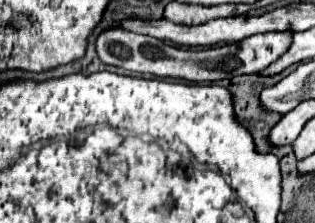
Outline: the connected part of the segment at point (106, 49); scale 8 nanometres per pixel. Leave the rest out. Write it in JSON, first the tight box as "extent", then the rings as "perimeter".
{"extent":[96,29,294,81],"perimeter":[[[108,29],[102,31],[96,39],[96,53],[98,59],[106,65],[122,67],[126,71],[136,71],[136,73],[152,73],[158,77],[178,77],[186,81],[218,81],[218,79],[230,79],[238,75],[250,75],[250,73],[260,73],[270,67],[278,57],[290,49],[294,31],[284,29],[284,31],[268,31],[268,33],[258,33],[244,37],[242,41],[228,43],[222,47],[210,47],[204,51],[184,51],[174,47],[168,41],[148,37],[148,35],[138,35],[126,29]]]}

